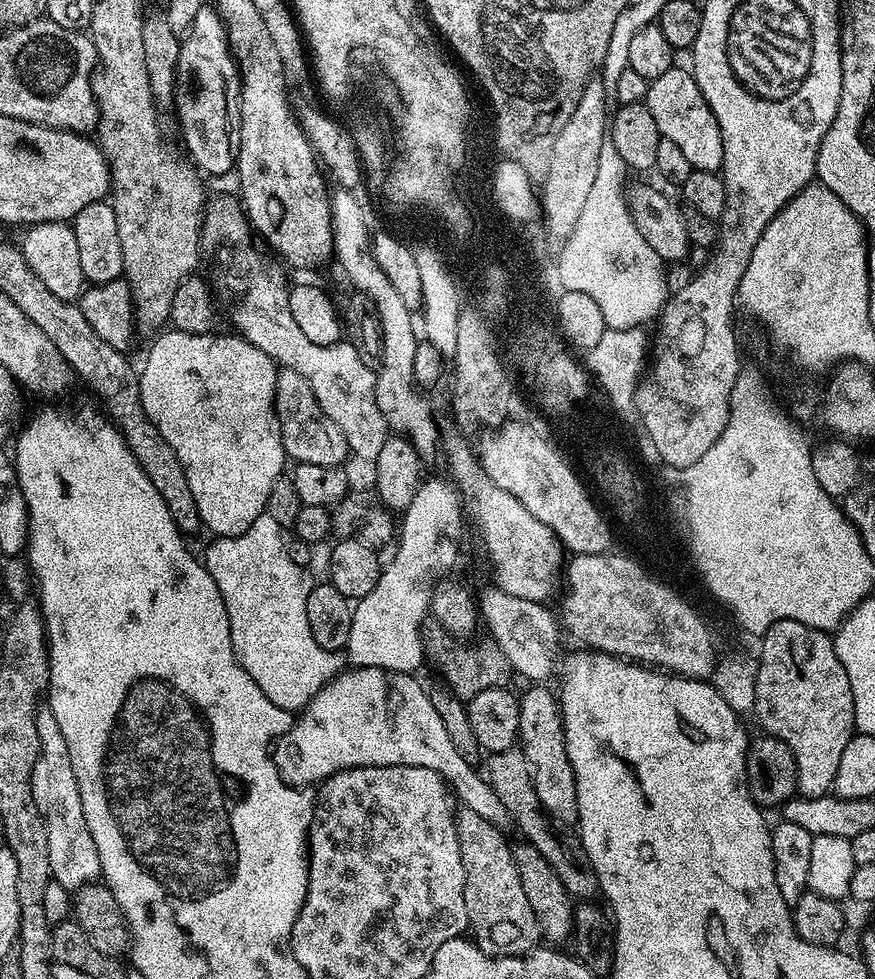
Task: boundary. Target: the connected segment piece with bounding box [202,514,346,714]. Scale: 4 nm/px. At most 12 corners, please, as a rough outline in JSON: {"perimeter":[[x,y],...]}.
{"perimeter":[[263,514],[202,563],[240,664],[296,714],[345,671],[306,616],[308,572]]}

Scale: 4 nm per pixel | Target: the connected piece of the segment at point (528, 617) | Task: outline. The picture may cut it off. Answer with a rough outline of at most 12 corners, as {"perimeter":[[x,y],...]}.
{"perimeter":[[495,586],[478,612],[513,673],[528,682],[558,668],[553,609]]}

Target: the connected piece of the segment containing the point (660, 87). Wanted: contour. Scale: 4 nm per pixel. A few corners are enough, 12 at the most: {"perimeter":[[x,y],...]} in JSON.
{"perimeter":[[687,67],[644,104],[693,170],[723,169],[722,132]]}

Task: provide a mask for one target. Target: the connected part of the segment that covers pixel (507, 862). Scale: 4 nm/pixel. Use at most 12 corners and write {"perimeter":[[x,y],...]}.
{"perimeter":[[456,814],[471,939],[488,956],[541,943],[513,847]]}

